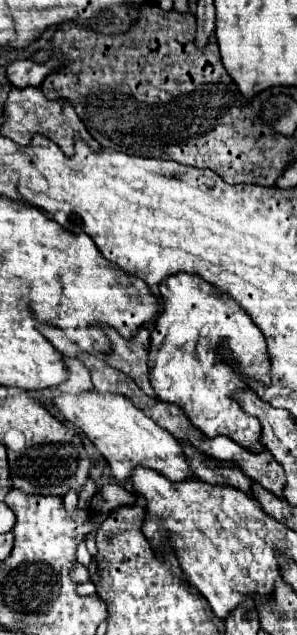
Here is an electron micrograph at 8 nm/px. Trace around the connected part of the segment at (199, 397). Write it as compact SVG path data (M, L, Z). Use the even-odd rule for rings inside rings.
M195 274L169 276L159 284L159 292L163 310L155 320L149 348L149 380L157 398L177 402L205 436L223 434L252 452L259 451L263 448L259 442L259 418L249 416L229 394L249 389L245 378L259 380L266 386L271 383L267 345L261 330L233 298ZM224 343L234 350L238 372L231 370L215 352L215 346Z

